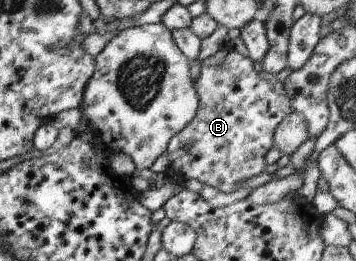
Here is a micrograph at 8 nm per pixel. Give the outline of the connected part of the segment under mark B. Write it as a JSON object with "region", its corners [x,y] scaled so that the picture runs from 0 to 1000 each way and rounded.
{"region":[[[649,176],[626,203],[610,195],[567,234],[565,276],[548,303],[559,421],[548,429],[542,460],[503,513],[492,513],[492,544],[480,544],[466,575],[478,613],[475,644],[514,690],[559,686],[559,697],[621,736],[649,736],[660,732],[666,705],[733,667],[750,644],[744,590],[770,563],[770,510],[795,452],[820,433],[820,414],[795,318],[733,299],[711,241],[702,218],[688,218]]]}

